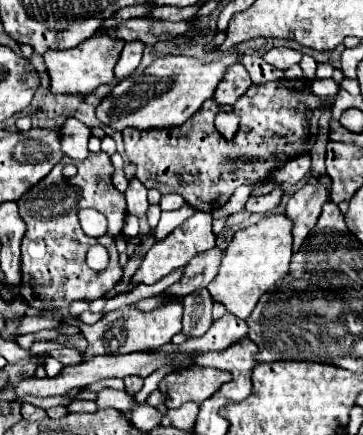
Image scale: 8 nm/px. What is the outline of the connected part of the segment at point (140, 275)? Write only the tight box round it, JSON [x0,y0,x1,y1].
[103,211,217,299]

